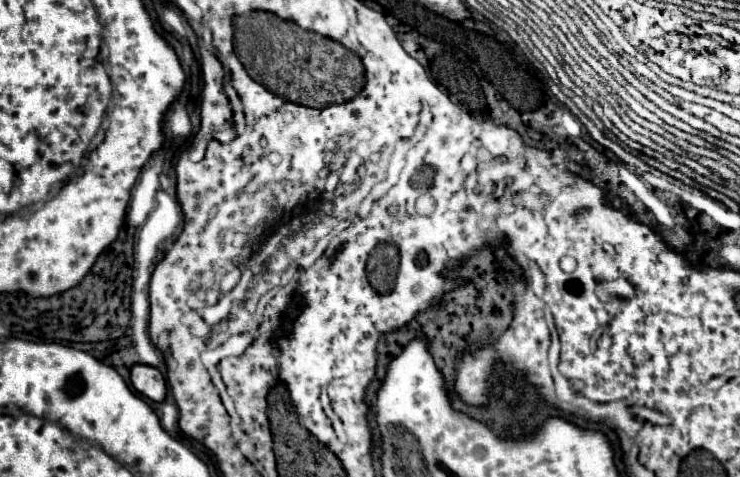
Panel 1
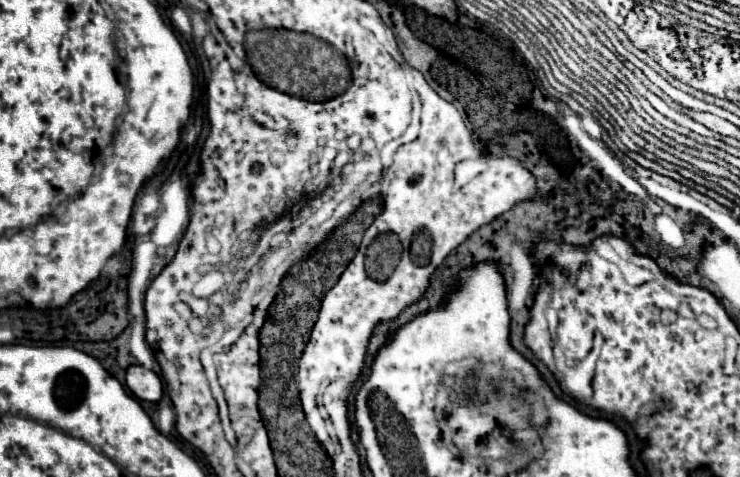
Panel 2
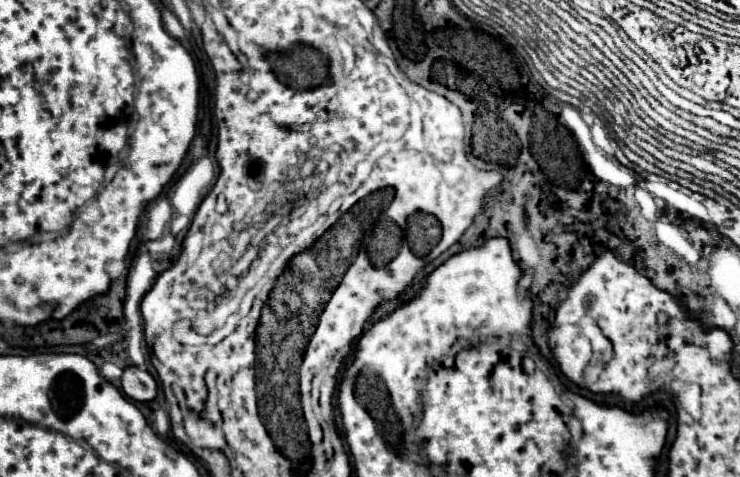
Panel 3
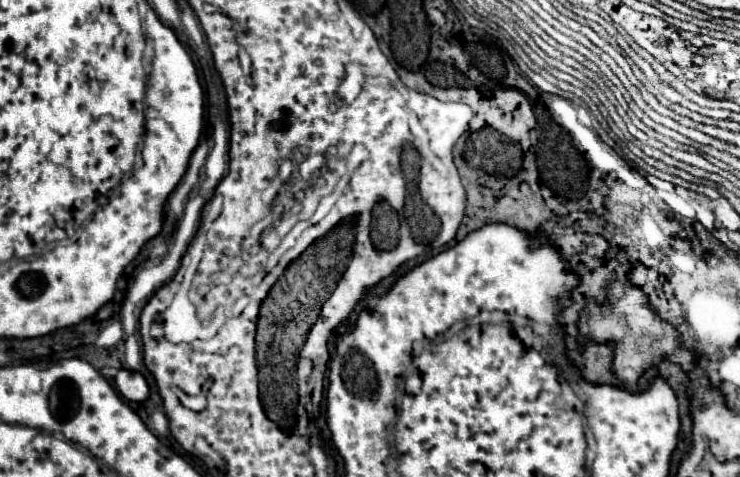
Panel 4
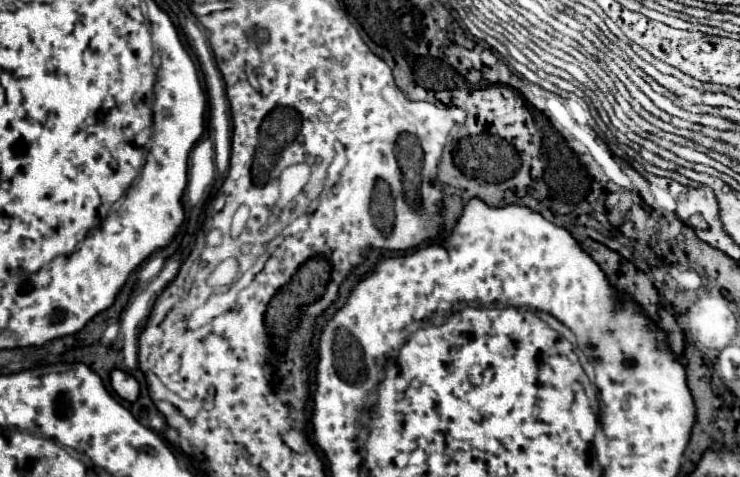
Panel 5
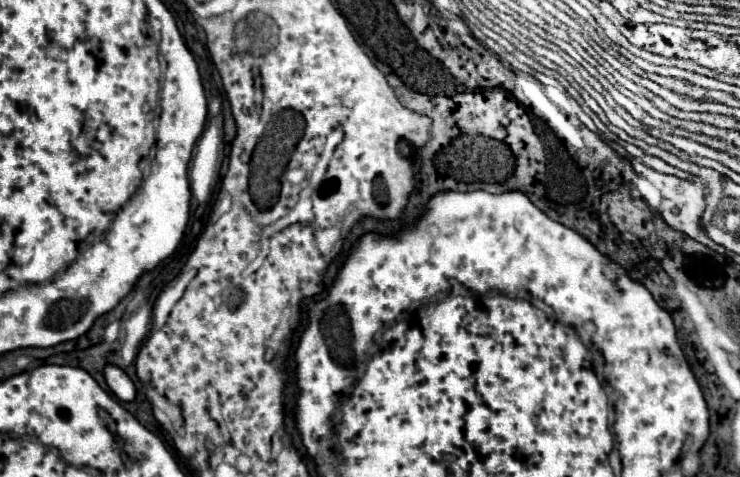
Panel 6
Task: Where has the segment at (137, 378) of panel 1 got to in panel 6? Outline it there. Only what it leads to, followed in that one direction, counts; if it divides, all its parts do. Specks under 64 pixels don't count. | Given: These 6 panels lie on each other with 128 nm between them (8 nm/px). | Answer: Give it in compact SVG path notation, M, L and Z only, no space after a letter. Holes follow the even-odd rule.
M106 366L104 376L106 376L108 388L118 396L118 400L122 400L122 402L134 400L136 388L134 388L134 382L126 376L124 370L120 370L118 366Z

